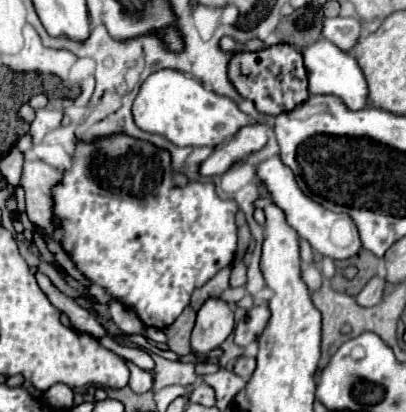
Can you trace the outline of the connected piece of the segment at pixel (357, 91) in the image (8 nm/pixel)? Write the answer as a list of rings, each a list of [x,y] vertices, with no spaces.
[[[320,38],[314,44],[302,48],[304,66],[308,72],[308,92],[310,94],[332,94],[338,96],[350,110],[360,110],[368,102],[368,86],[364,74],[350,52],[342,52],[330,40]]]

